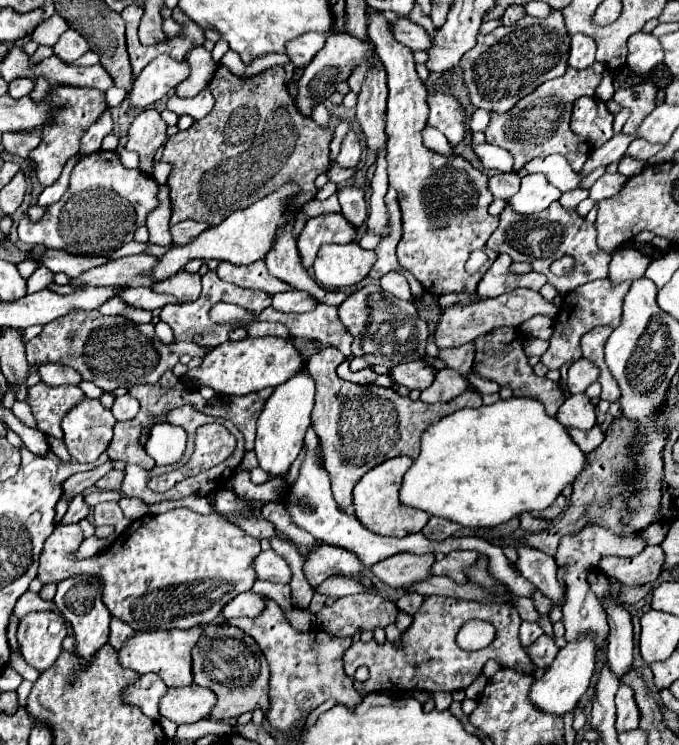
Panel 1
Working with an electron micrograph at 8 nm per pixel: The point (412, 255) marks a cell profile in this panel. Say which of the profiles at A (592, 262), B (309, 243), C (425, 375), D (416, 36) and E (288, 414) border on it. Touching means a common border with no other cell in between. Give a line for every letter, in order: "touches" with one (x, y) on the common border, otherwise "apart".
A: touches (489, 238)
B: apart
C: apart
D: touches (396, 39)
E: apart

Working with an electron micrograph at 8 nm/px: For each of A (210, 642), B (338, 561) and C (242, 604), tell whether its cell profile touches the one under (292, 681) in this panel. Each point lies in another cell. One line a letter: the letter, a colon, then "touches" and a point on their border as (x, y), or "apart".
A: touches (263, 655)
B: apart
C: touches (251, 617)

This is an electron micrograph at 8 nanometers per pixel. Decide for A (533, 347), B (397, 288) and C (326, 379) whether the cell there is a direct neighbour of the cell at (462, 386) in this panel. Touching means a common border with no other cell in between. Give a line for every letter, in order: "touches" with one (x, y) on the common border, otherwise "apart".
A: apart
B: apart
C: touches (446, 401)

